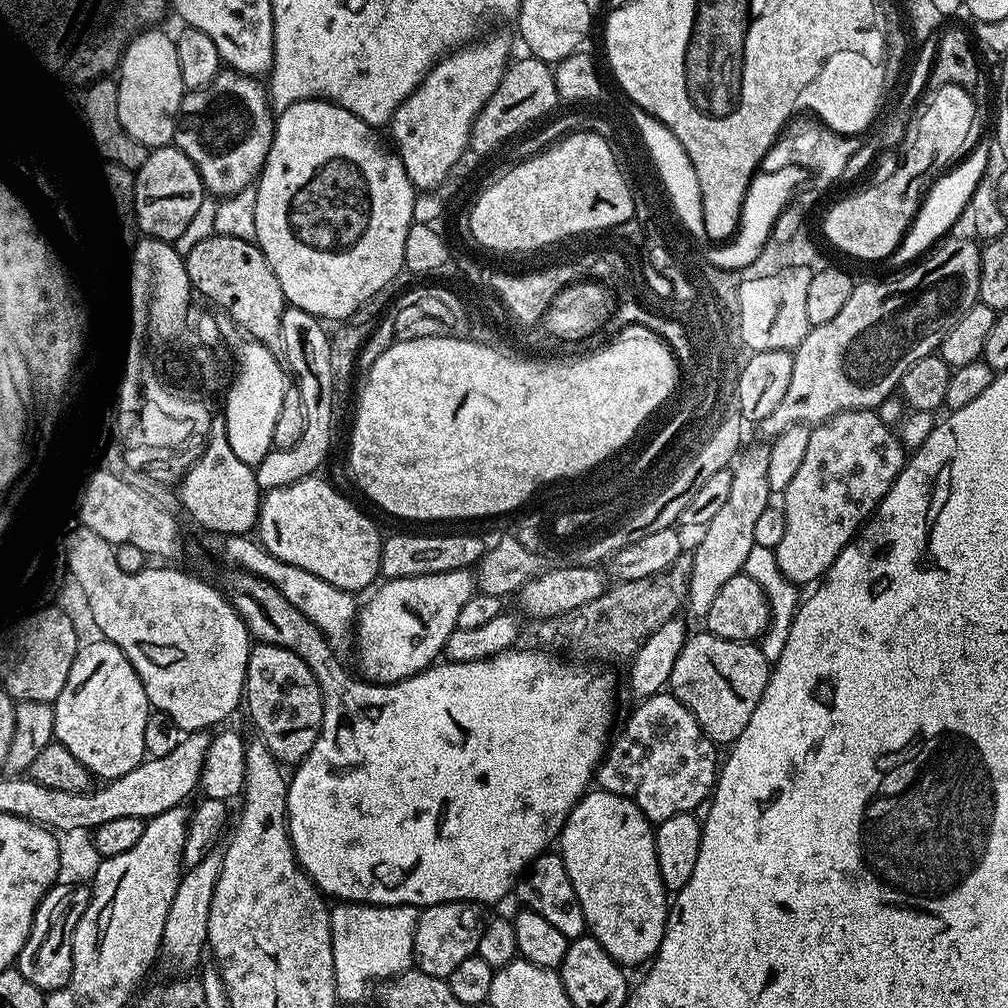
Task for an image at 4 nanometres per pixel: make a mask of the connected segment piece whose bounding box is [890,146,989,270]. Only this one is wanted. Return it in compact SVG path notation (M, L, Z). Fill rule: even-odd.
M977 146L960 161L959 164L948 169L923 197L920 211L912 219L912 225L904 234L904 239L900 241L896 251L890 257L890 263L896 270L903 269L913 262L919 261L939 241L947 237L952 228L952 223L959 216L965 215L968 207L968 200L974 194L980 179L989 171L988 152L984 146ZM904 264L904 265L903 265Z

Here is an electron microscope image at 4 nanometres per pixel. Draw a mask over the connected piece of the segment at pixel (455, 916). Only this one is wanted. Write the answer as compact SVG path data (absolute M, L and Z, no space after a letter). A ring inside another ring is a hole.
M474 907L432 908L421 913L412 943L413 959L417 969L432 979L449 979L454 970L479 951L482 930L485 929L485 913Z

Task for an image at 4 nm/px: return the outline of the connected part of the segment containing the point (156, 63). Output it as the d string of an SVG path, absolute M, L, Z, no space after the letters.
M149 27L127 45L122 56L124 78L121 85L121 119L138 126L155 144L172 146L184 135L181 119L186 95L185 67L177 37Z

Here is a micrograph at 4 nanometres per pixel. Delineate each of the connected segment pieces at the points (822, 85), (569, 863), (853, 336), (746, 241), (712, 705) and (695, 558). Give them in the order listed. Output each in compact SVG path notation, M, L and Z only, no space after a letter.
M836 48L836 52L828 52L828 56L820 60L820 68L816 68L812 80L796 92L796 100L792 100L788 112L795 117L805 111L803 108L809 108L807 111L819 117L828 128L837 132L858 132L854 130L866 127L868 120L877 119L876 96L883 94L884 83L884 60L872 60L872 56L860 52L860 48Z
M593 794L584 805L576 809L576 813L570 818L570 822L566 826L566 834L562 838L558 849L558 859L564 863L566 878L570 878L570 886L574 890L574 898L578 898L578 910L582 910L582 922L584 923L587 939L592 940L598 946L598 950L602 950L602 954L606 954L610 966L614 966L618 971L625 974L639 974L647 968L649 962L654 958L654 954L658 954L658 946L662 946L662 938L666 934L668 908L672 905L673 893L670 891L666 874L662 870L662 862L658 858L657 821L649 818L646 810L642 810L642 806L638 806L638 802L634 802L629 796L600 795Z
M941 239L923 259L913 263L907 270L896 274L893 280L884 280L881 284L876 280L868 280L865 284L857 283L852 289L850 299L846 301L846 306L842 306L842 310L838 310L838 314L834 314L834 318L830 318L830 322L822 322L821 324L809 327L806 338L794 349L790 386L786 386L786 398L782 398L782 402L778 402L778 406L774 406L774 410L767 418L759 421L758 428L761 428L768 435L768 438L775 438L782 435L787 428L795 424L805 426L823 424L824 421L831 420L832 417L837 416L839 412L863 412L865 410L879 409L879 404L891 392L893 395L899 389L902 374L906 374L906 370L910 370L910 366L914 366L914 362L933 355L939 349L941 342L946 338L946 334L954 326L954 322L958 322L958 318L962 318L962 314L966 314L966 310L970 310L970 306L977 304L980 299L981 245L975 239L972 239L973 241L952 239Z
M793 167L778 170L780 176L771 176L770 173L757 171L748 184L744 205L740 211L740 226L731 240L721 243L719 246L712 246L707 249L706 255L709 262L716 267L739 270L754 262L760 252L766 248L772 235L772 228L775 220L784 208L789 207L794 193L801 187L800 183L806 177L803 168Z
M701 630L688 641L678 666L672 672L670 683L679 696L698 718L698 726L717 746L731 746L746 730L750 714L758 706L768 685L770 661L762 654L759 643L746 640L718 638L712 632Z
M746 448L739 453L731 469L732 481L726 503L723 504L722 510L718 510L718 514L714 514L714 518L710 518L710 522L703 529L704 537L701 538L700 545L697 546L696 552L691 553L694 576L690 593L690 612L696 618L703 618L708 613L718 590L722 590L722 586L726 586L730 578L743 573L746 557L756 545L754 525L762 515L762 510L770 507L768 499L773 493L770 490L770 482L766 482L766 466L770 466L768 448Z

